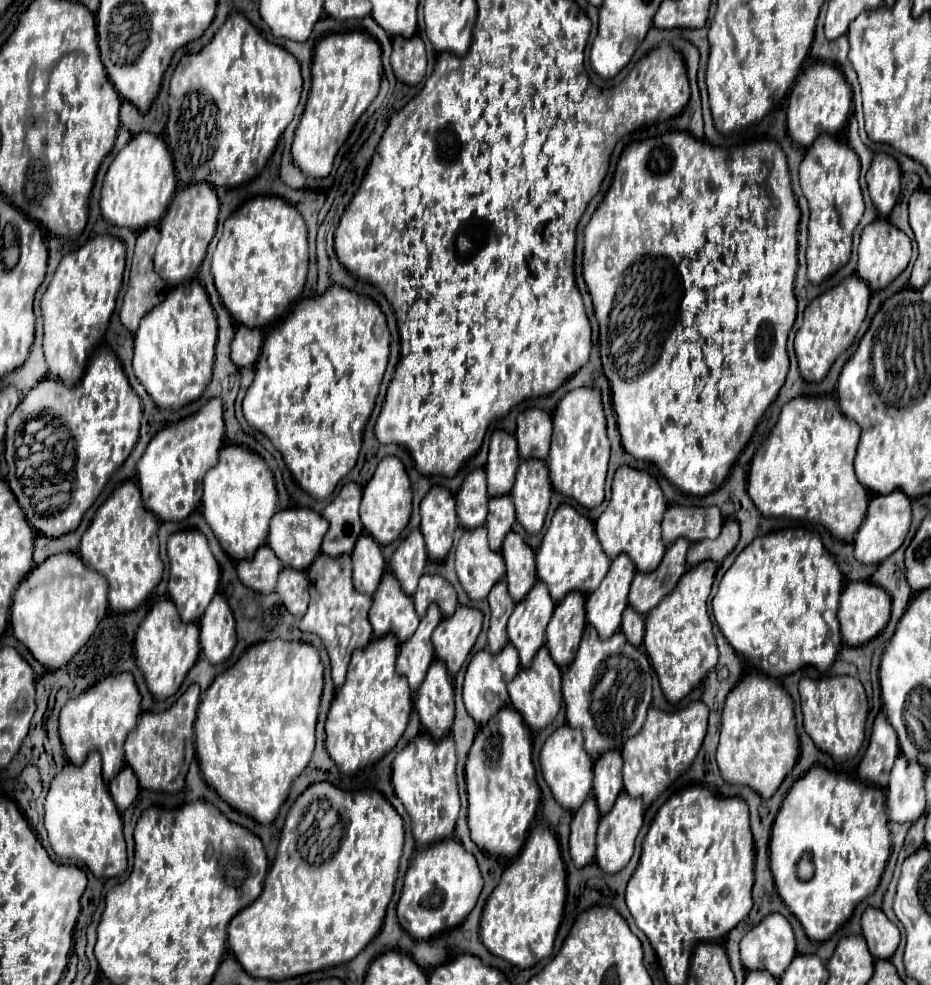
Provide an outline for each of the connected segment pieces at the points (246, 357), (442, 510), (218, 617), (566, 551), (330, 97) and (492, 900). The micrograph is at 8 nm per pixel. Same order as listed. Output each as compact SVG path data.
M239 327L235 333L235 339L231 343L231 361L241 367L253 367L257 363L259 351L263 345L263 335L259 329Z
M433 487L421 501L421 531L431 561L443 561L453 545L457 523L455 499L443 487Z
M215 595L215 599L211 599L199 625L203 655L211 663L225 661L237 643L237 635L233 613L221 595Z
M561 505L555 511L545 539L537 551L537 577L539 581L547 583L553 601L563 601L571 591L589 595L599 587L599 583L607 575L609 565L611 561L597 541L593 523L587 517L579 515L571 505Z
M335 33L321 39L315 47L311 65L311 91L295 131L291 155L295 165L315 179L325 179L333 167L333 159L349 137L357 119L365 113L379 93L381 83L381 51L379 43L367 33Z
M549 827L531 829L521 855L503 871L499 885L493 889L481 915L481 941L497 957L519 969L529 969L553 951L553 941L563 919L565 905L565 865L559 845Z

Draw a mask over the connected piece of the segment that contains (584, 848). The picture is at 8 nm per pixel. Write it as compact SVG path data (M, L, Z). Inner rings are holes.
M589 797L573 815L571 821L571 857L577 867L585 867L595 857L595 827L599 823L599 809L593 797Z

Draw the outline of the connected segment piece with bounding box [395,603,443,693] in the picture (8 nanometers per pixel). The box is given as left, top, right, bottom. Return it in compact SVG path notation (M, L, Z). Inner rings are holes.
M433 603L427 609L425 619L421 619L415 635L409 641L405 641L399 649L395 671L407 679L413 693L421 687L425 673L427 673L427 667L433 663L431 635L441 619L443 619L443 615L441 615L439 607Z

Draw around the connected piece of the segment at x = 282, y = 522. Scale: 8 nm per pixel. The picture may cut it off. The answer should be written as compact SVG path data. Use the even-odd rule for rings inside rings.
M283 509L277 511L271 519L267 543L275 551L275 555L279 555L283 565L295 567L297 571L307 571L307 567L311 567L315 557L321 553L325 533L327 533L327 519L323 519L319 513L311 509Z

